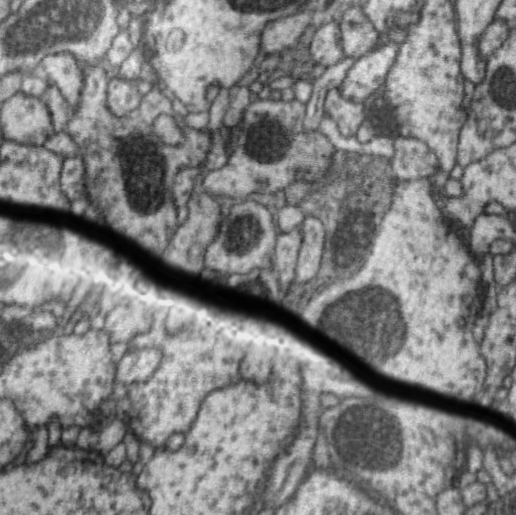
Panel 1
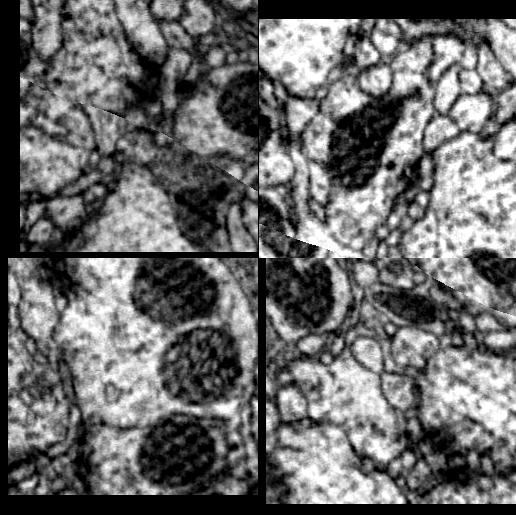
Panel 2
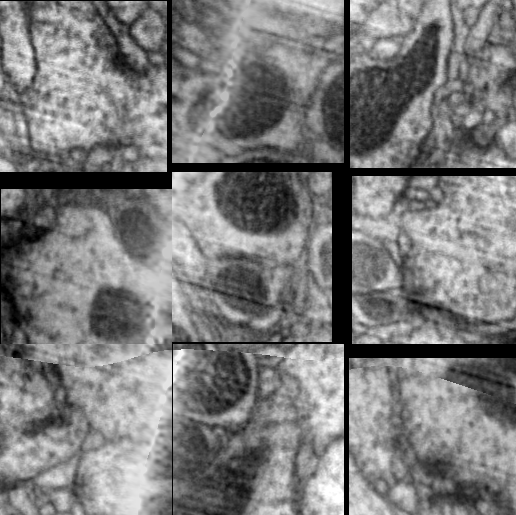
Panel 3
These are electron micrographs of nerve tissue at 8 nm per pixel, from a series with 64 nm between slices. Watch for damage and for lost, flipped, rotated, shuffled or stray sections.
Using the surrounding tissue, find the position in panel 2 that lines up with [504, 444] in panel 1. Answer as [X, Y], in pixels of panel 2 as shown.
[37, 457]

